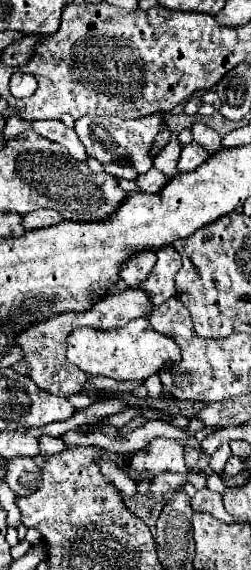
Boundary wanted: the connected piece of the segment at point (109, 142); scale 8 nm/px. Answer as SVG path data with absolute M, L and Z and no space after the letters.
M153 113L153 117L143 117L141 121L123 121L119 117L81 117L75 121L75 133L79 141L85 145L89 157L97 159L99 163L115 163L115 161L129 161L133 169L139 173L147 173L153 167L153 157L149 153L153 137L157 129L165 123L163 113Z

